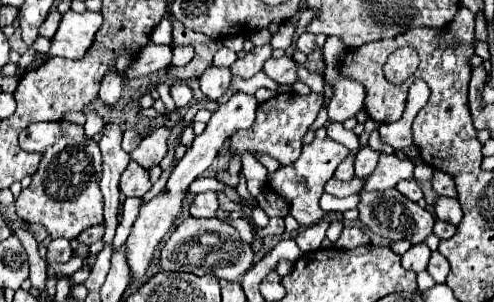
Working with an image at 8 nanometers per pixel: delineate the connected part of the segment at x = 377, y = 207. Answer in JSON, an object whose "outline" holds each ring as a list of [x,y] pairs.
{"outline":[[[387,189],[381,193],[361,191],[359,195],[361,195],[359,221],[365,223],[375,235],[381,235],[389,241],[407,239],[407,241],[411,241],[411,245],[419,245],[419,243],[425,243],[425,239],[433,233],[433,223],[435,223],[433,213],[427,209],[421,209],[415,201],[409,201],[397,189]]]}

